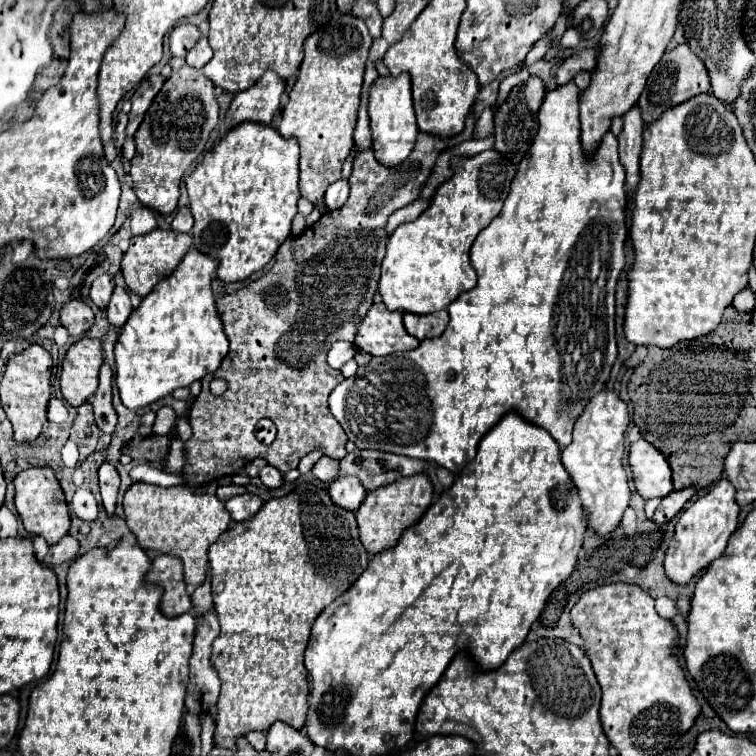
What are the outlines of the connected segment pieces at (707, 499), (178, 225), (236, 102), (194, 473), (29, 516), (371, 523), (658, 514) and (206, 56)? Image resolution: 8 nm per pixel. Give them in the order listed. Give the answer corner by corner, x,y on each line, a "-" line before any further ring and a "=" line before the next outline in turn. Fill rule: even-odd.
729,480
715,482
707,494
703,494
699,500
689,502
689,508
681,512
675,534
669,542
667,554
665,554
665,574
675,584
689,584
701,570
707,570
713,560
717,560
725,548
729,536
739,526
739,504
735,502
735,488
=
185,206
185,208
179,208
173,222
171,222
171,228
173,230
179,230
179,232
189,232
193,228
193,216
191,216
191,210
=
271,70
263,74
251,88
235,94
227,116
225,126
227,130
243,124
243,122
257,122
257,124
271,124
275,110
279,108
281,94
285,92
285,82
=
469,114
465,130
453,138
419,134
411,156
395,168
383,168
383,164
375,160
371,148
359,152
353,162
349,200
341,208
325,212
303,234
289,236
281,244
277,260
265,276
215,302
223,330
231,346
229,354
223,358
219,372
215,372
213,376
205,376
201,380
203,390
195,398
189,410
189,424
193,428
193,438
185,442
185,466
183,466
183,476
189,486
199,486
223,476
231,476
257,456
263,456
277,470
289,472
297,468
303,456
307,456
317,448
323,450
325,456
335,460
341,460
347,454
345,452
347,434
343,432
343,428
333,418
327,406
329,394
345,378
339,370
327,364
327,352
331,344
337,340
353,342
359,322
373,304
373,296
379,284
379,268
385,256
385,244
389,236
385,232
387,218
397,208
403,208
419,198
419,192
425,180
431,176
437,156
443,150
453,148
463,140
471,140
473,132
475,132
475,116
-
213,378
223,378
227,382
227,390
223,392
223,396
213,396
209,392
209,384
-
261,418
269,418
277,426
277,438
273,440
271,446
259,442
253,432
253,426
=
27,468
15,476
13,484
15,484
15,508
25,530
29,534
43,536
49,546
57,544
57,540
61,540
69,532
71,520
69,520
69,510
67,510
63,490
53,470
51,468
=
409,476
407,480
397,480
395,484
387,484
387,488
379,488
377,492
367,494
357,516
359,524
359,540
369,554
379,554
387,548
393,548
401,534
417,524
425,510
431,506
433,486
427,476
=
685,488
685,490
679,490
679,492
671,492
669,496
665,496
661,500
661,504
655,510
651,520
659,526
667,524
673,516
677,516
683,510
683,506
693,498
693,494
695,494
695,488
=
203,36
203,38
199,40
199,44
189,50
189,54
185,56
185,62
187,62
191,68
203,68
203,66
211,60
211,56
213,56
213,50
209,48
207,38

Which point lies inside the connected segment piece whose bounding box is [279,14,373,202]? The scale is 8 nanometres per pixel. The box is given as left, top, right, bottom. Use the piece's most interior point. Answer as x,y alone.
321,114

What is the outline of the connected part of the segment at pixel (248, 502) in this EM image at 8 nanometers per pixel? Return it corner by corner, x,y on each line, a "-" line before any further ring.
245,492
245,494
239,494
239,496
229,498
229,500
225,502
225,508
227,508
227,512
231,514
231,518
233,518
235,522
241,522
241,520
247,520
247,518
255,516
255,514
259,512
261,504
263,504
263,502
261,502
259,496

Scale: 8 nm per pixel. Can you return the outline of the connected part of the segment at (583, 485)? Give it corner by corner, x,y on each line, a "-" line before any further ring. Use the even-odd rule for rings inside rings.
603,390
599,396
587,404
583,416
575,422
573,428
573,442
563,450
561,462
567,468
581,504
583,514
587,518
587,528
591,528
597,536
611,534
619,522
623,512
629,508
631,492
627,486
627,474
621,464
623,458
623,434
629,426
629,412
627,404
617,396
617,392

